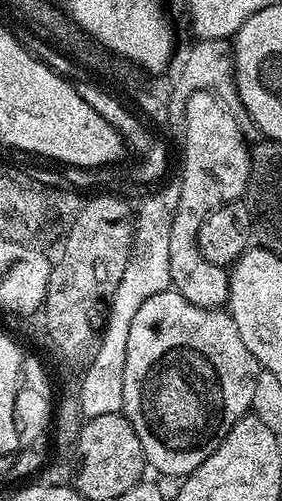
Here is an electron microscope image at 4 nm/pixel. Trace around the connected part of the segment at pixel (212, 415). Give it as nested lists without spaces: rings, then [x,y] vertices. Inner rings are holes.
[[[173,291],[157,293],[152,295],[152,299],[147,299],[141,305],[140,311],[136,311],[135,317],[132,318],[132,328],[128,331],[128,351],[124,359],[124,403],[122,404],[122,412],[132,423],[136,436],[140,439],[140,447],[144,447],[147,466],[151,470],[155,469],[156,472],[163,473],[166,477],[175,477],[175,479],[181,479],[187,473],[196,471],[196,467],[200,467],[200,463],[204,463],[204,459],[208,459],[220,447],[221,441],[232,430],[233,425],[251,412],[253,392],[256,389],[259,372],[258,361],[252,355],[252,351],[244,347],[244,339],[240,339],[240,331],[236,331],[236,323],[230,318],[229,312],[222,309],[196,307],[188,303],[188,299],[184,299]]]

